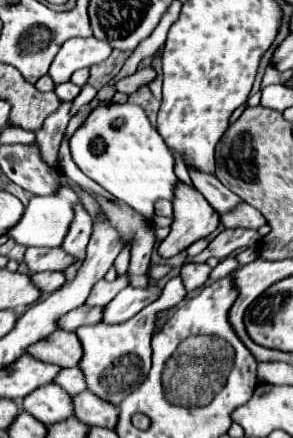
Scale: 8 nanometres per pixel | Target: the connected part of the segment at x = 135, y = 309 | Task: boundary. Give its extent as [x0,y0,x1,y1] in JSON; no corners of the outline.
[104,284,162,324]

